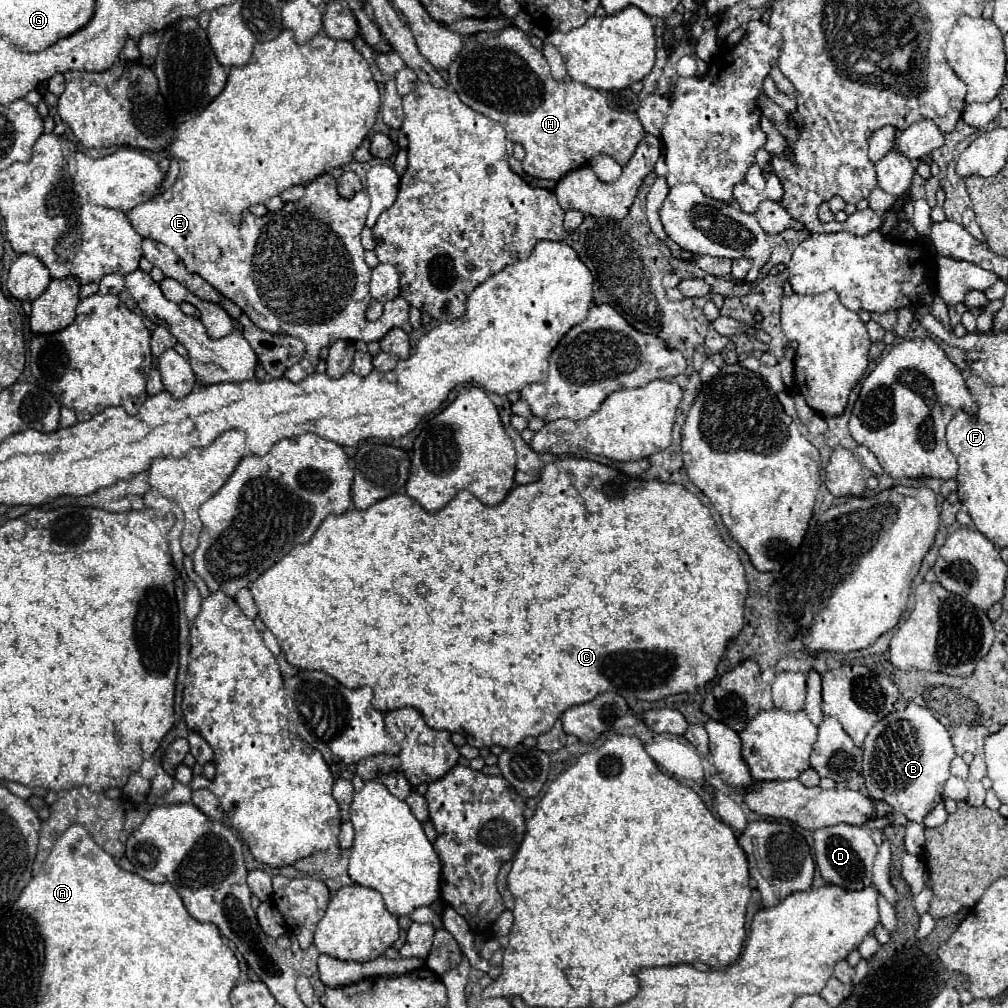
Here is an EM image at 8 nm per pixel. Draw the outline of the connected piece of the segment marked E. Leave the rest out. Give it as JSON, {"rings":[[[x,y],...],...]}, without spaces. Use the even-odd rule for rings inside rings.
{"rings":[[[330,172],[316,176],[310,184],[306,184],[306,194],[300,200],[284,204],[278,212],[266,212],[264,216],[254,216],[244,212],[240,220],[234,220],[226,210],[210,210],[202,208],[198,200],[198,188],[190,184],[190,178],[180,176],[166,192],[158,194],[150,202],[144,202],[128,212],[130,222],[142,238],[152,238],[176,250],[188,270],[198,272],[206,278],[214,288],[222,292],[228,300],[236,302],[244,314],[262,330],[270,330],[274,334],[292,334],[298,336],[306,344],[306,356],[300,364],[294,364],[284,372],[284,378],[292,382],[300,382],[312,372],[316,372],[318,356],[326,344],[332,344],[338,338],[346,340],[380,340],[390,328],[402,328],[406,332],[412,330],[408,320],[408,302],[402,296],[396,296],[394,302],[386,304],[386,310],[380,320],[368,322],[366,308],[370,302],[368,280],[370,268],[364,260],[364,246],[360,242],[360,232],[366,226],[366,214],[370,208],[370,198],[362,190],[354,198],[344,200],[336,194],[336,180]],[[214,242],[218,248],[216,258],[206,256],[206,244]]]}

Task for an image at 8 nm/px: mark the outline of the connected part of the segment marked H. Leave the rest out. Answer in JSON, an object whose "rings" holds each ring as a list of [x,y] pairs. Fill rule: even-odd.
{"rings":[[[512,24],[494,32],[476,32],[464,36],[464,48],[450,64],[446,74],[450,88],[466,106],[476,110],[478,114],[484,114],[490,120],[500,122],[506,128],[508,140],[524,146],[526,158],[522,160],[522,168],[526,174],[536,178],[550,178],[556,182],[572,170],[590,166],[592,158],[600,154],[606,154],[614,158],[620,166],[624,166],[634,154],[638,142],[646,136],[638,116],[634,112],[620,112],[610,108],[606,96],[600,90],[588,88],[570,78],[554,80],[540,48],[532,44],[528,34]]]}

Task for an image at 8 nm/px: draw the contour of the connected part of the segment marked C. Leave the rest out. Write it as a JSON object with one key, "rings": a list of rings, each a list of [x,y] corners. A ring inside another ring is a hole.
{"rings":[[[564,458],[548,464],[538,482],[516,486],[498,506],[484,506],[468,490],[460,490],[442,510],[428,512],[408,492],[396,492],[366,510],[352,508],[342,514],[328,514],[308,542],[294,546],[250,586],[260,620],[276,636],[288,664],[326,672],[352,690],[368,684],[374,690],[372,704],[376,710],[416,708],[430,728],[462,732],[468,736],[468,744],[478,749],[492,745],[514,748],[528,736],[550,732],[566,708],[588,702],[606,690],[626,700],[655,702],[668,694],[704,688],[717,675],[716,664],[726,640],[736,636],[744,624],[746,590],[738,554],[722,542],[710,510],[692,492],[680,484],[630,478],[586,458]]]}

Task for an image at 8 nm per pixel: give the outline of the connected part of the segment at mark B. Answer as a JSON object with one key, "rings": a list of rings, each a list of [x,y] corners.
{"rings":[[[910,704],[902,712],[896,710],[884,720],[878,720],[862,750],[862,776],[872,798],[888,802],[902,812],[908,822],[922,822],[922,818],[942,800],[942,790],[950,778],[948,764],[956,756],[948,730],[918,704]]]}

